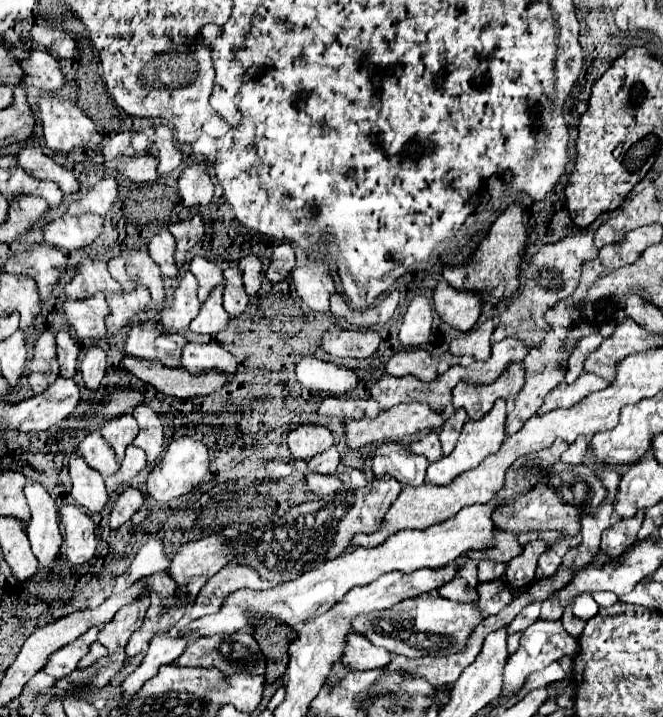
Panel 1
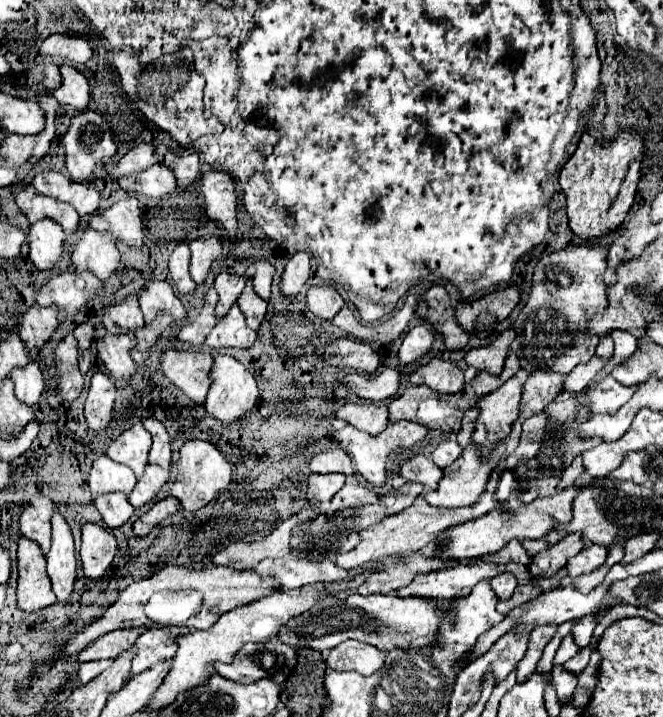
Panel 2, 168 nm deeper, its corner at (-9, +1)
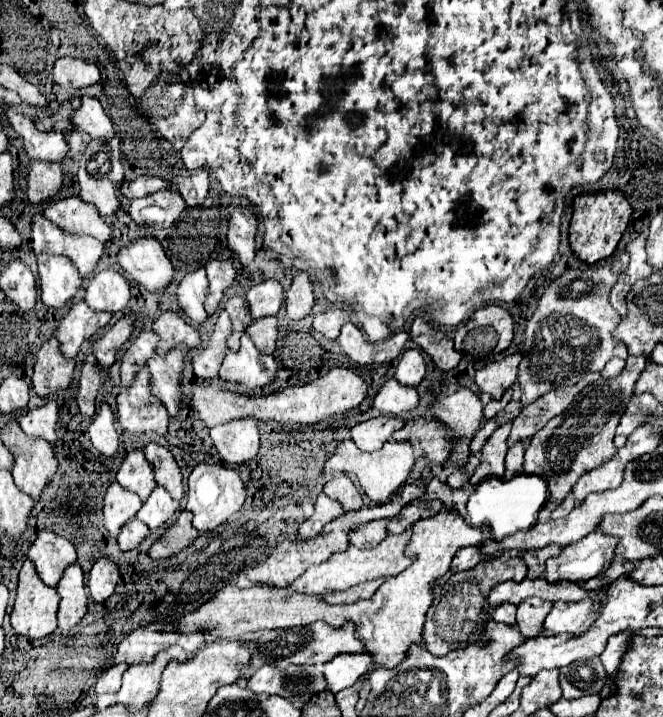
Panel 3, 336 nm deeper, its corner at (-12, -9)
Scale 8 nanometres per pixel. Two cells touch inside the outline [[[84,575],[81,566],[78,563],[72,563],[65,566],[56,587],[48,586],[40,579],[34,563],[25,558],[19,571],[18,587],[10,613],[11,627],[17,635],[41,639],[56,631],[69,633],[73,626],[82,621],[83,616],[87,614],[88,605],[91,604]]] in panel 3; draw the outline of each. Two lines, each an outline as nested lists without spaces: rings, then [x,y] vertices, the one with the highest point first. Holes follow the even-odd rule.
[[[25,558],[23,566],[19,571],[16,596],[10,613],[11,627],[17,635],[21,634],[31,639],[41,639],[57,631],[58,619],[57,611],[60,604],[60,595],[55,587],[44,584],[40,579],[34,563]]]
[[[78,563],[69,564],[55,587],[61,599],[57,611],[59,633],[69,633],[87,614],[91,602],[84,575]]]

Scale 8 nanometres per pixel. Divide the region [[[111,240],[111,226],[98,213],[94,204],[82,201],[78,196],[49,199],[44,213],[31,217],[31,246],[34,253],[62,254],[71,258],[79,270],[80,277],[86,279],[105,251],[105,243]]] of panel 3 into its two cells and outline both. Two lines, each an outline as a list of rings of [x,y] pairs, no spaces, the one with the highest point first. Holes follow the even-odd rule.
[[[78,196],[52,197],[44,210],[44,216],[56,226],[71,234],[86,234],[107,243],[111,240],[111,226],[98,213],[94,204],[82,201]]]
[[[41,213],[31,217],[31,246],[37,255],[46,252],[68,256],[83,279],[93,272],[105,251],[105,243],[100,239],[68,233]]]

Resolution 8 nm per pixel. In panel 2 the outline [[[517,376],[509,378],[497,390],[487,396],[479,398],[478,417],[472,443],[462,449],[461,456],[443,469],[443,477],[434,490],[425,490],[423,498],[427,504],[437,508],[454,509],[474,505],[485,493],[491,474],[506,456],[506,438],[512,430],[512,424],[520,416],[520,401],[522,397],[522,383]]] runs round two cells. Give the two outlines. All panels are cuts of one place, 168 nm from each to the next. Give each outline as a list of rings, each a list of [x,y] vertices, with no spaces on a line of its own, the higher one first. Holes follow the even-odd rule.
[[[512,376],[497,390],[478,400],[479,413],[472,443],[477,445],[481,461],[488,459],[497,444],[506,441],[513,422],[520,416],[522,383],[519,381],[517,376]]]
[[[501,442],[488,455],[488,459],[481,461],[478,457],[477,445],[471,443],[467,448],[462,449],[461,456],[453,464],[450,464],[449,468],[443,469],[444,475],[438,484],[438,488],[425,490],[423,495],[425,502],[444,509],[462,508],[476,504],[478,499],[481,499],[482,493],[485,493],[493,470],[499,466],[505,456],[506,443]]]

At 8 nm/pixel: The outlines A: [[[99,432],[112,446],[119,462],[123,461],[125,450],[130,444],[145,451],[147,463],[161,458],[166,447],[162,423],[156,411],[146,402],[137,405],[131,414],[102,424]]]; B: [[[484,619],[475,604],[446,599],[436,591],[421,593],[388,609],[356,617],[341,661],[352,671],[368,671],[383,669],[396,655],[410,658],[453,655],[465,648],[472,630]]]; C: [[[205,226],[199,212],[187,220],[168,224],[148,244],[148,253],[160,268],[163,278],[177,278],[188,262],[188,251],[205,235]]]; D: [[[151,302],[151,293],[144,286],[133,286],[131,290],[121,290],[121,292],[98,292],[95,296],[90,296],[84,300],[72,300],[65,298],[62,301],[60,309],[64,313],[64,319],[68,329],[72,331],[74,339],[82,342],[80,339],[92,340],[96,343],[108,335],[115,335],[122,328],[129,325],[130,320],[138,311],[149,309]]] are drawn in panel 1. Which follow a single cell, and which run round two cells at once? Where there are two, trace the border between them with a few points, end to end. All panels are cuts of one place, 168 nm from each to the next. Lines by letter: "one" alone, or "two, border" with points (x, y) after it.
A: two, border (131, 413), (138, 428), (133, 438), (133, 443)
B: two, border (351, 632), (360, 632), (374, 644), (383, 646), (393, 655)
C: two, border (167, 227), (175, 242), (174, 261), (181, 269)
D: two, border (103, 292), (102, 294), (108, 307), (108, 311), (104, 316), (104, 325), (107, 333)

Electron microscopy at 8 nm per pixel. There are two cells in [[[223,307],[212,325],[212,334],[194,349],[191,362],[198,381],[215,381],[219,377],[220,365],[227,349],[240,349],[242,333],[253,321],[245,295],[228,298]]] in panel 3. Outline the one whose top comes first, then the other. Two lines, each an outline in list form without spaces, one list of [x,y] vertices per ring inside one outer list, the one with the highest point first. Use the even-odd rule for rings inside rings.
[[[245,295],[228,298],[223,307],[231,320],[231,331],[227,338],[227,349],[238,351],[240,349],[242,333],[247,330],[249,323],[253,321]]]
[[[224,309],[218,312],[218,319],[212,325],[212,334],[202,340],[194,349],[192,366],[197,380],[215,381],[219,377],[221,362],[227,352],[227,338],[231,331],[231,320]]]

